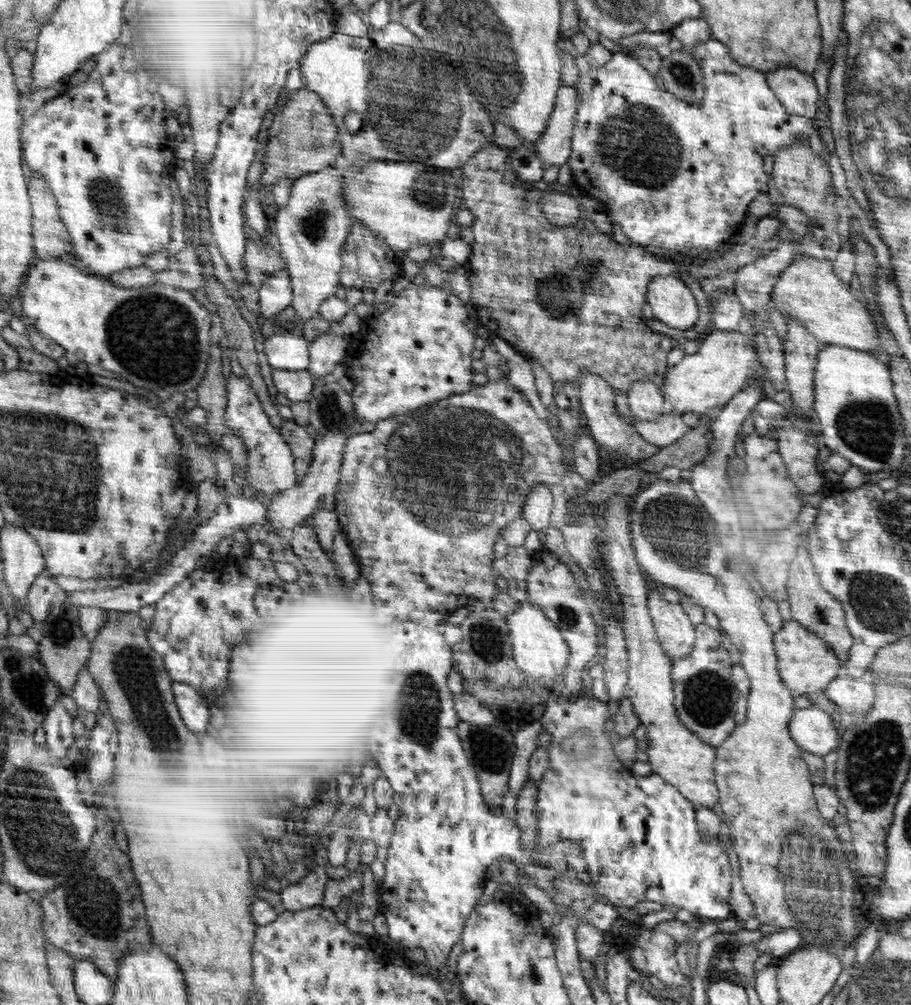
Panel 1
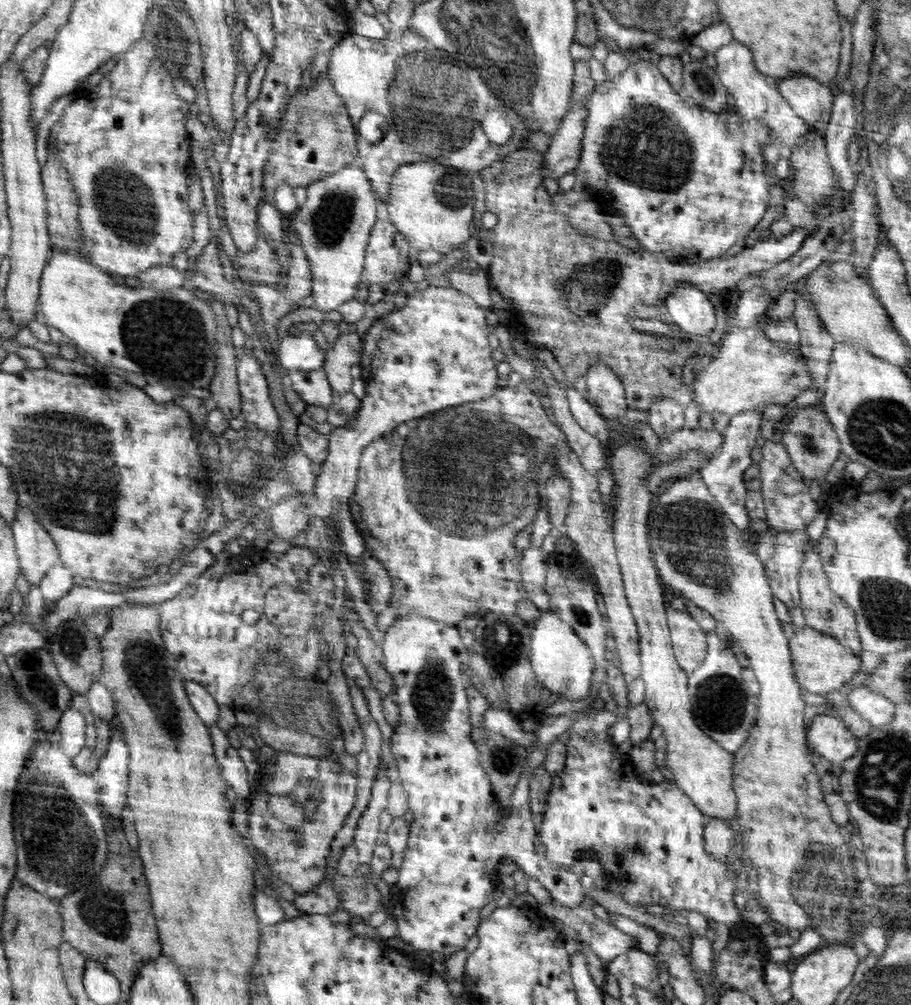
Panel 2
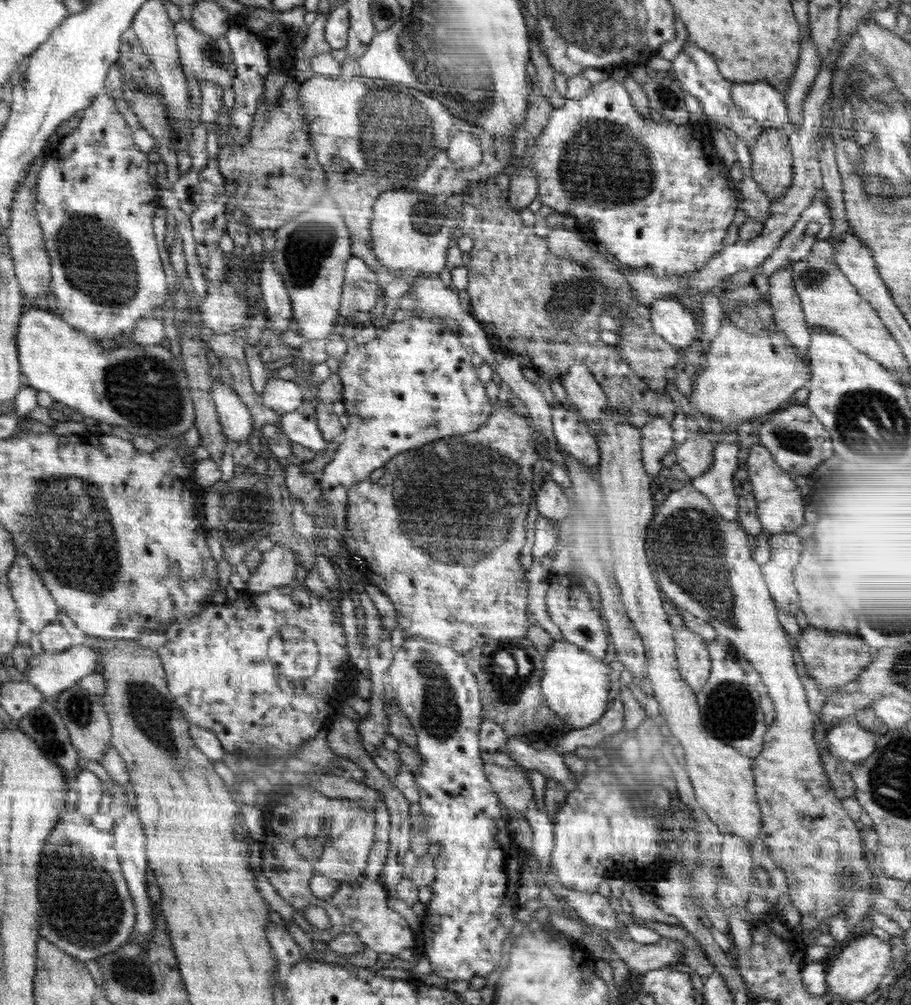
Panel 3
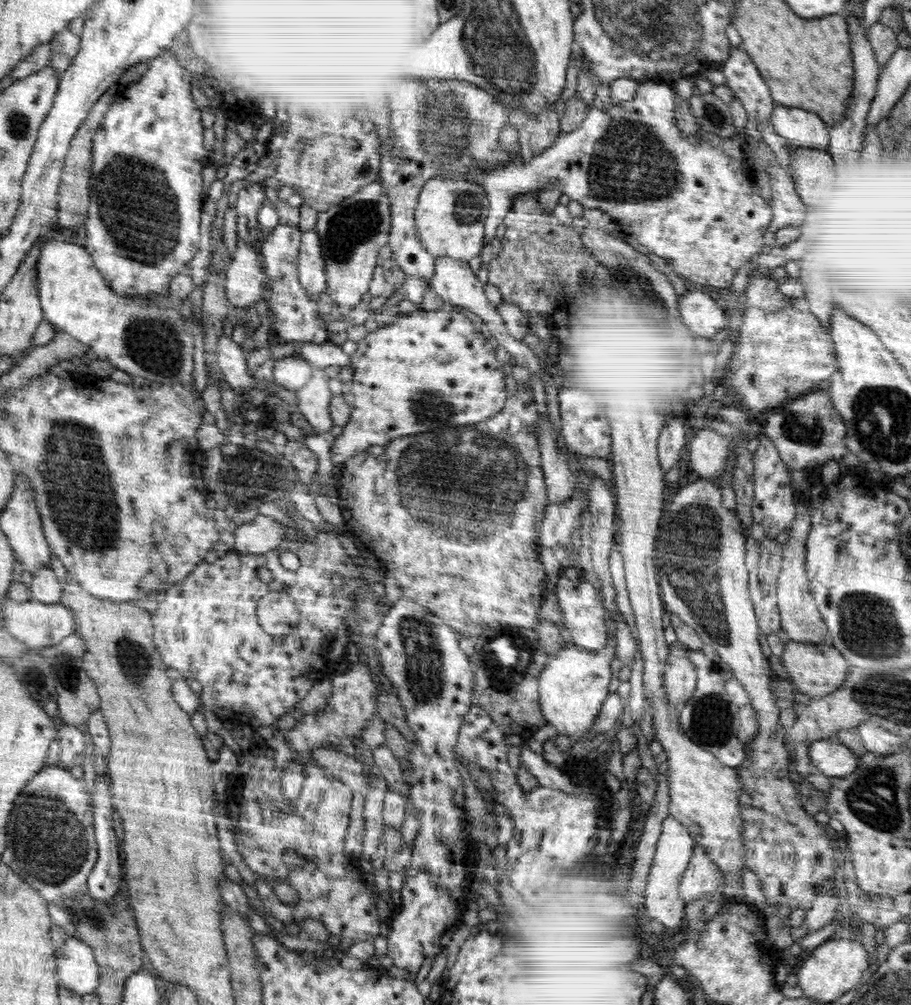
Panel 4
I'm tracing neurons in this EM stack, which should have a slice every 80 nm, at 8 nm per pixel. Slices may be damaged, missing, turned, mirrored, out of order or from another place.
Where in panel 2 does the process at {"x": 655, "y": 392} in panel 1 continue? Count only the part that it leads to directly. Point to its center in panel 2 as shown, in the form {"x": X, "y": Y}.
{"x": 665, "y": 417}

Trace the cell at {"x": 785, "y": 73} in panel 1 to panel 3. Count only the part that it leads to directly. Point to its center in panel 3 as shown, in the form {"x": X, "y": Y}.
{"x": 765, "y": 103}

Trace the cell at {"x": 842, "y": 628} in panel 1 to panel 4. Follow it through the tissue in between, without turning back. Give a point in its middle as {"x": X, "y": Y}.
{"x": 803, "y": 623}

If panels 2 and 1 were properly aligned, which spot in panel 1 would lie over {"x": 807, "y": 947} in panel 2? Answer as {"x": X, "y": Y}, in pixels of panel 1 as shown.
{"x": 797, "y": 942}

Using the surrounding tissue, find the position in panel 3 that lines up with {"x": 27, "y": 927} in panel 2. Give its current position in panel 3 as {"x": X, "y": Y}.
{"x": 55, "y": 988}

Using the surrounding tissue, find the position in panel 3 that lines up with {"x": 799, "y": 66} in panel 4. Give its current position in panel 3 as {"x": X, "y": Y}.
{"x": 746, "y": 40}

